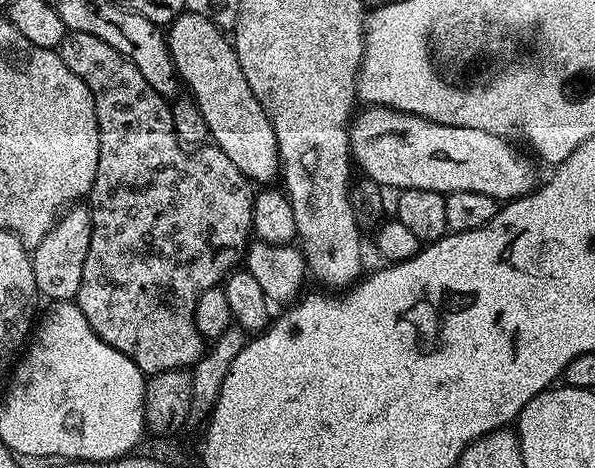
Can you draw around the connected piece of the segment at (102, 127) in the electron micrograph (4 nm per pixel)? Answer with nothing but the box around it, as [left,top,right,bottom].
[58,31,253,374]

